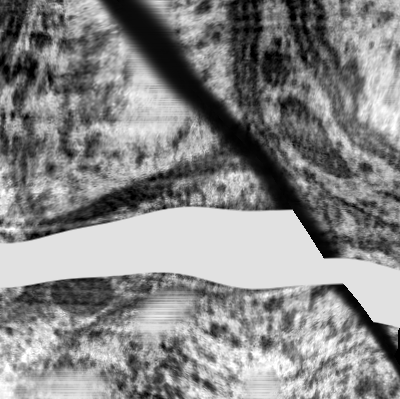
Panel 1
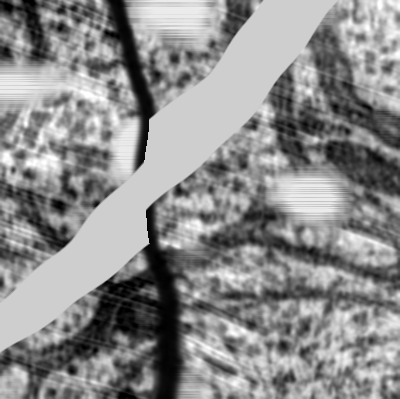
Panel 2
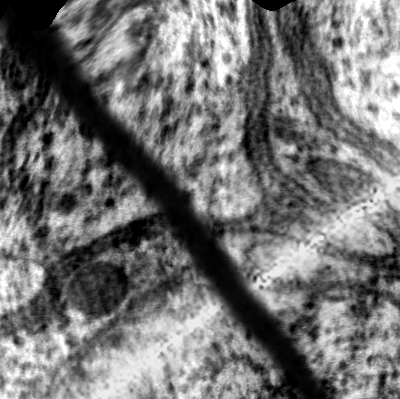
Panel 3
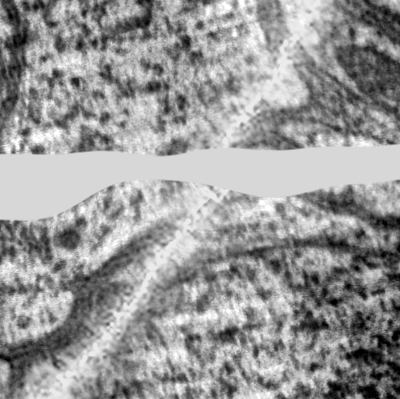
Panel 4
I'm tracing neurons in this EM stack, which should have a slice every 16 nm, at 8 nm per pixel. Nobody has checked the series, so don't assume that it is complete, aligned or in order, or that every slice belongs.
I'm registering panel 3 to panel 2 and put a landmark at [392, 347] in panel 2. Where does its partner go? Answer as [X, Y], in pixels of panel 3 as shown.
[392, 342]

